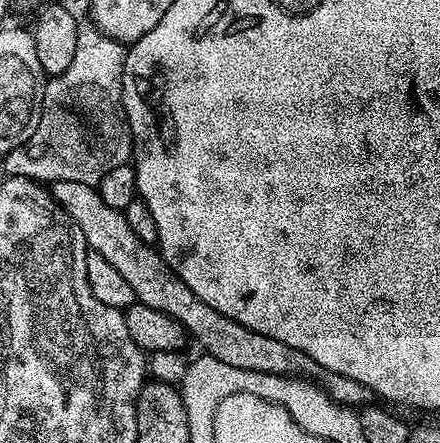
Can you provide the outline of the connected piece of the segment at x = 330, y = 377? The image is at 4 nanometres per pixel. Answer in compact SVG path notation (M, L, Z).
M55 181L51 184L51 194L57 205L65 210L65 216L83 233L88 250L99 253L128 283L135 289L138 303L151 305L151 309L159 309L175 317L185 326L190 336L197 338L197 343L204 354L223 361L223 365L231 365L235 369L247 369L255 373L283 375L286 377L308 377L319 380L321 390L330 395L336 403L345 407L360 409L374 402L373 390L367 385L359 385L352 377L343 377L339 373L322 370L320 364L299 349L291 349L291 345L283 345L283 341L275 341L275 337L263 337L263 333L255 333L255 329L247 329L247 325L239 325L231 317L211 309L185 282L165 264L165 259L156 246L139 241L127 225L124 211L111 209L107 201L97 192L93 183L79 181Z

